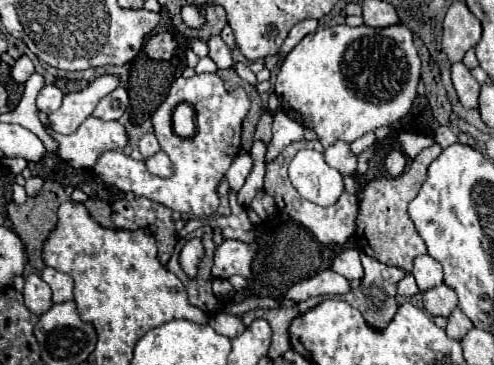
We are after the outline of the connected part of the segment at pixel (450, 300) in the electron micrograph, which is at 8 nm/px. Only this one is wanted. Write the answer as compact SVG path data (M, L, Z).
M441 284L423 292L423 304L429 314L447 318L457 308L457 294L453 288Z

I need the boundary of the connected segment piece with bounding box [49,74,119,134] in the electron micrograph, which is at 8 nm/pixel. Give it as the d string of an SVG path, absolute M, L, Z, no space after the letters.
M103 74L103 76L97 76L87 88L65 94L61 108L49 114L51 128L59 134L75 132L75 128L79 128L79 124L95 110L97 102L109 92L113 92L117 86L119 86L119 76Z

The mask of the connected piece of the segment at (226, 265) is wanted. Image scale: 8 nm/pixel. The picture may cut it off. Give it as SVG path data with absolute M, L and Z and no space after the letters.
M223 240L215 248L213 268L211 268L213 278L229 278L233 274L249 278L255 252L257 252L257 244L245 244L239 240Z

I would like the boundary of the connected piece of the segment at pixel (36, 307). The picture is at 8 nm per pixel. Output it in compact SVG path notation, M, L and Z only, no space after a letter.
M29 274L25 278L23 296L25 296L25 306L37 316L47 312L51 308L51 304L53 304L51 302L51 288L37 274Z

